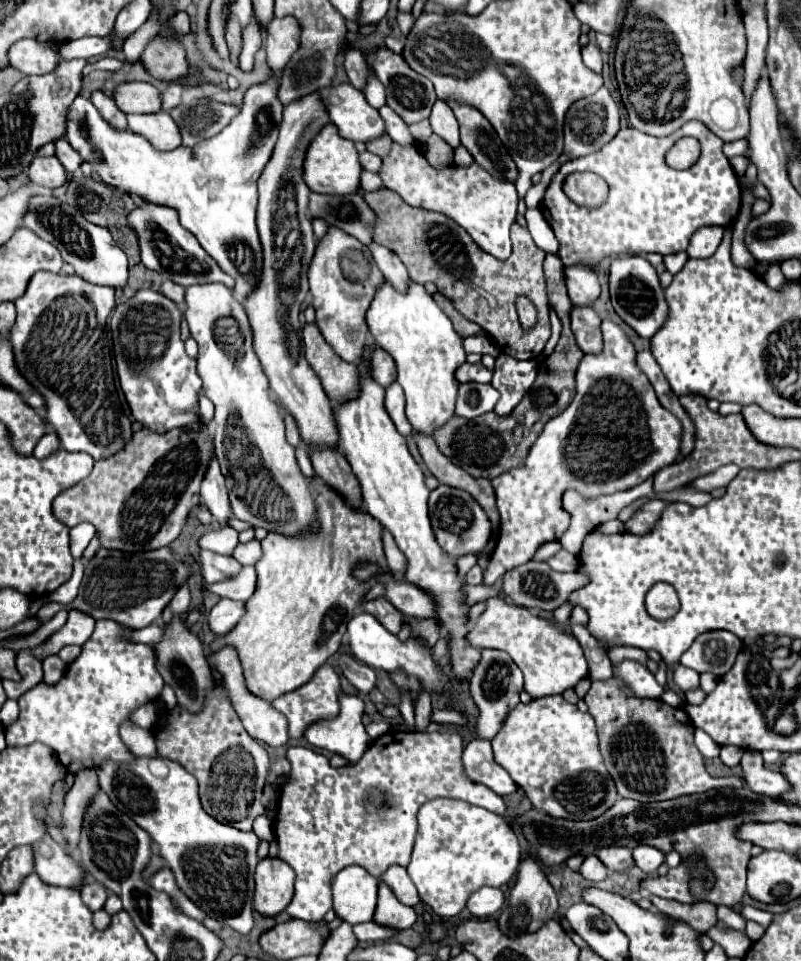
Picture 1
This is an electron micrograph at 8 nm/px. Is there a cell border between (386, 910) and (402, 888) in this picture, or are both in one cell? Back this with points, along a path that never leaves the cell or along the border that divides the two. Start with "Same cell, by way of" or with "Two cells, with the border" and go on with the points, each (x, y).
Two cells, with the border (378, 882), (384, 883), (387, 887), (389, 887), (390, 892), (393, 892), (394, 898), (397, 898), (401, 903), (403, 903), (403, 905), (417, 908)

